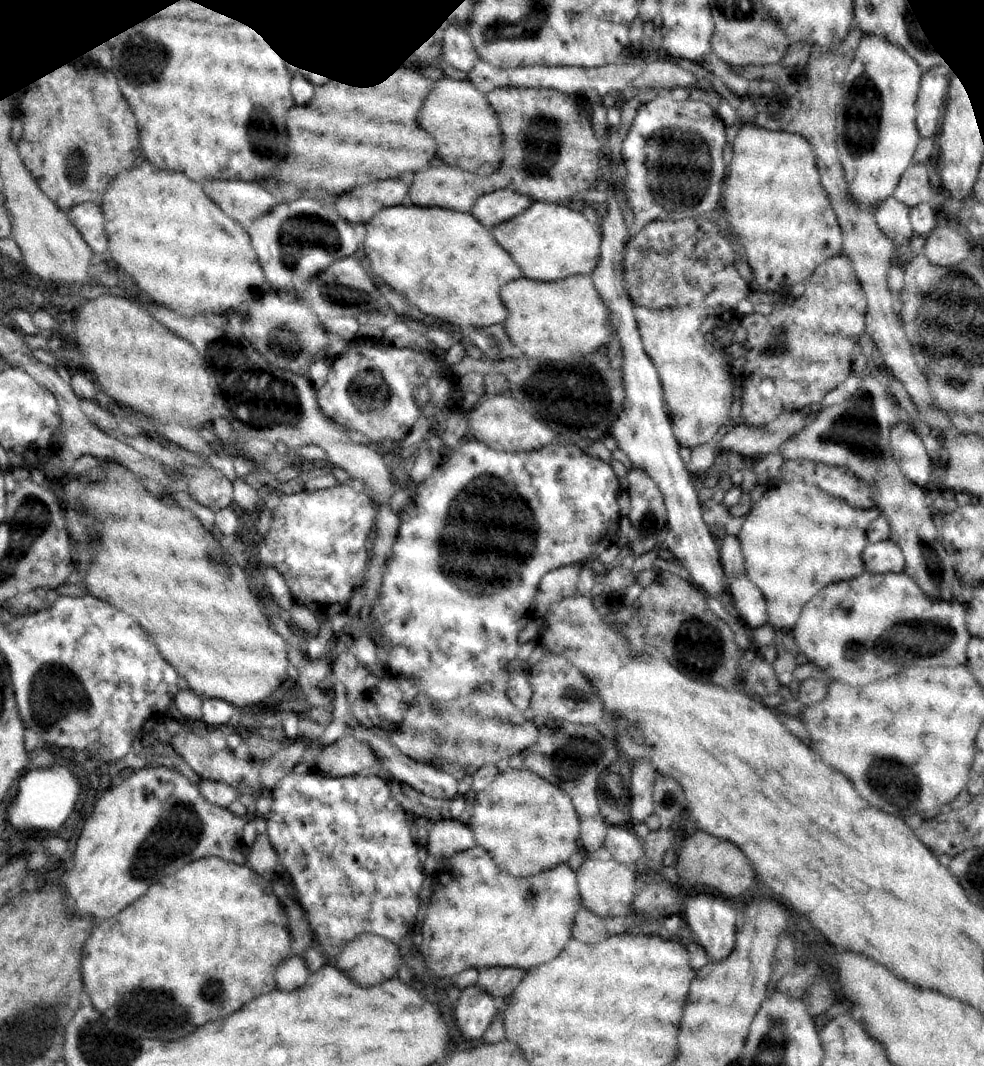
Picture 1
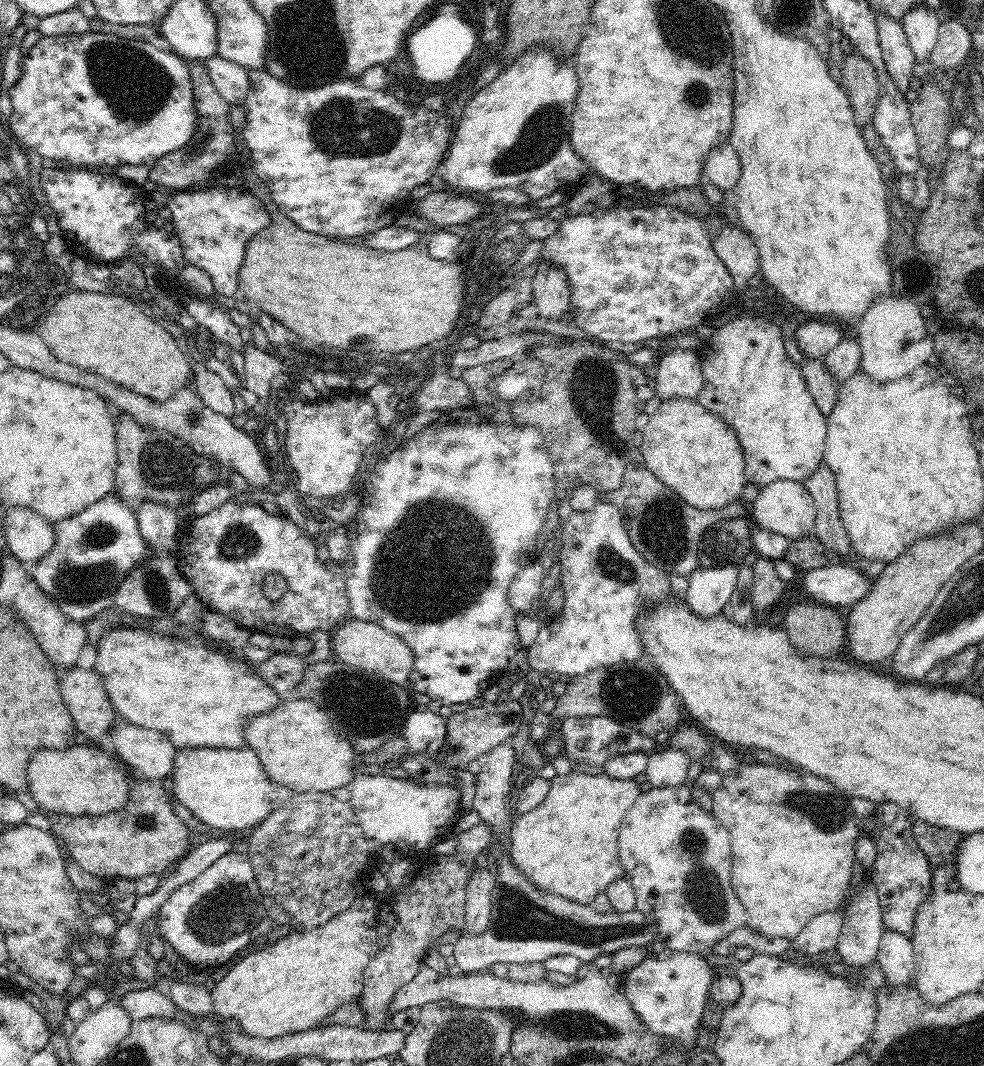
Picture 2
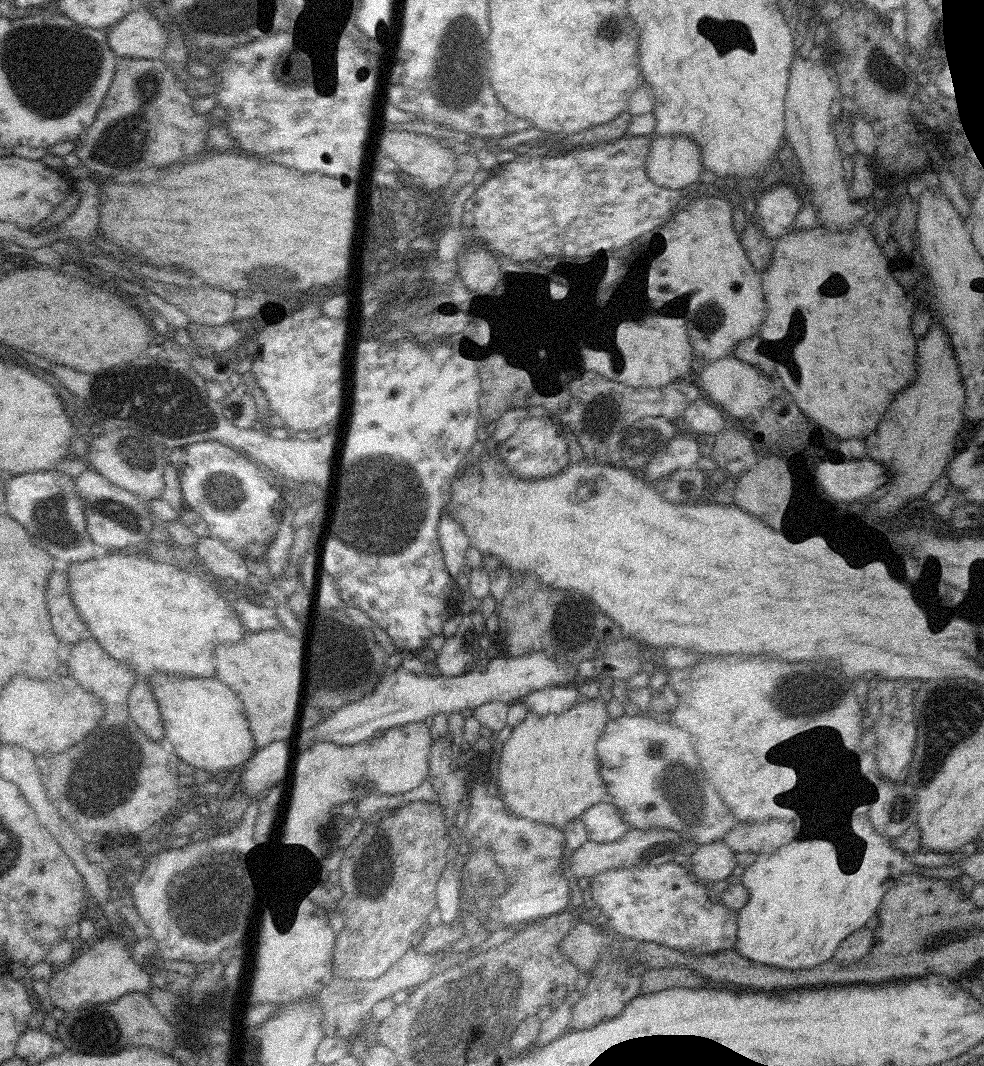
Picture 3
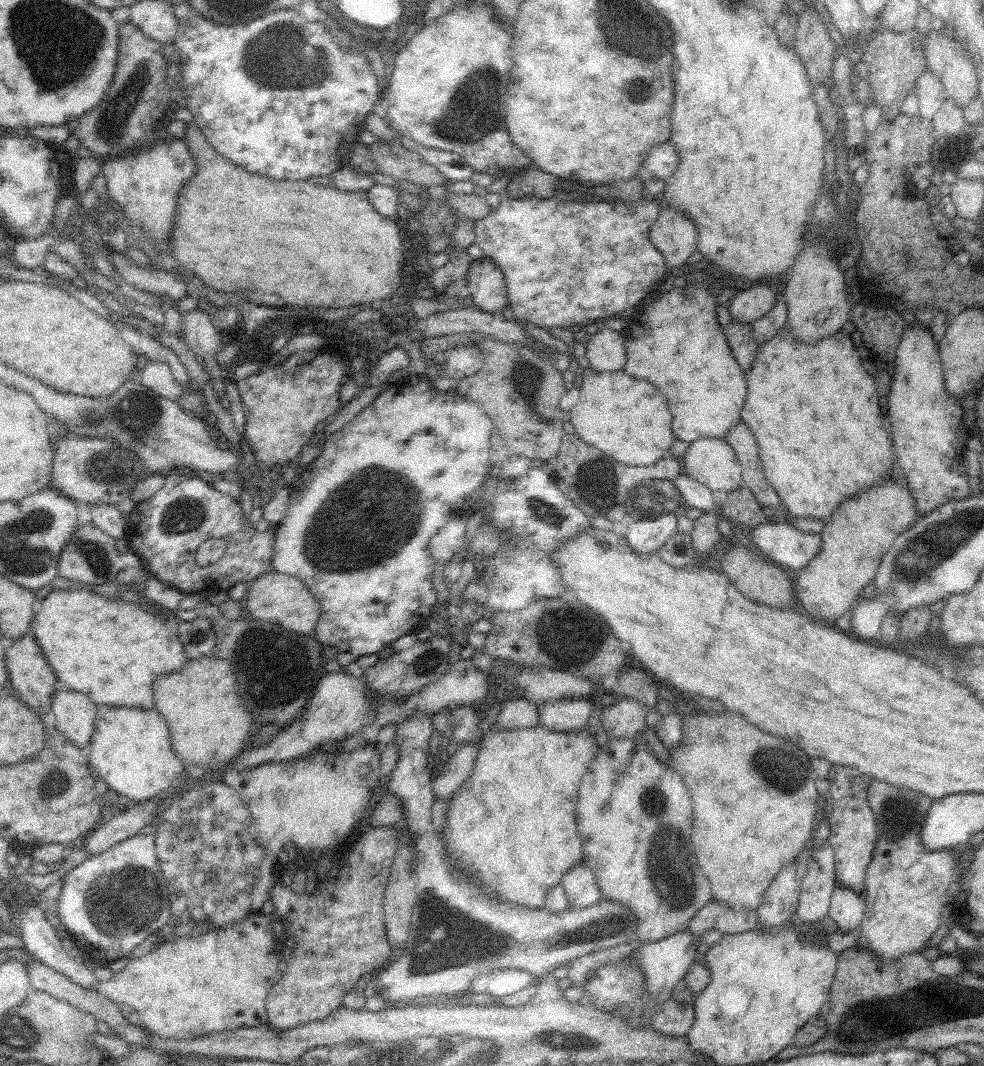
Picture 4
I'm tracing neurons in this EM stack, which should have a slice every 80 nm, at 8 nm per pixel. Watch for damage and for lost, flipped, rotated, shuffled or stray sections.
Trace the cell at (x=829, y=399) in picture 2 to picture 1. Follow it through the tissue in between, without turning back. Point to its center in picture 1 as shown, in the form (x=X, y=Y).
(x=501, y=981)

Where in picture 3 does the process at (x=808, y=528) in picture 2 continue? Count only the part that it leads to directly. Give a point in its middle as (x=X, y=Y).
(x=734, y=384)

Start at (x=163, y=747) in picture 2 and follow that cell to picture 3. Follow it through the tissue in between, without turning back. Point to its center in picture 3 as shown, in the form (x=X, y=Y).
(x=145, y=713)

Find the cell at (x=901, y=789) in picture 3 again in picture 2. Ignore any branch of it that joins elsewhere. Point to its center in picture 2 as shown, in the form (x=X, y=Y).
(x=895, y=956)

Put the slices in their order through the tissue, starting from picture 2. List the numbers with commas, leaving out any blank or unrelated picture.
2, 4, 1, 3

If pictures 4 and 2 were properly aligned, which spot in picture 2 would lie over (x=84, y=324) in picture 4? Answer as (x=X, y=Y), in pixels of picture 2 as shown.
(x=148, y=330)

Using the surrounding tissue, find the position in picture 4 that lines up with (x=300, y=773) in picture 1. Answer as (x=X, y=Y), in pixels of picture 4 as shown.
(x=480, y=250)

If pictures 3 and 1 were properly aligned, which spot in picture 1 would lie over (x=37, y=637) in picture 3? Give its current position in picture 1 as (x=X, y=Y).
(x=391, y=157)

